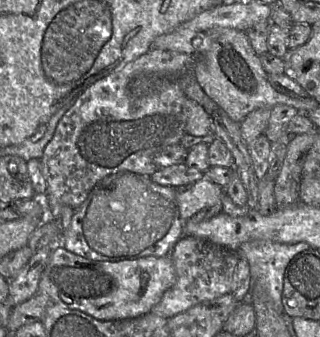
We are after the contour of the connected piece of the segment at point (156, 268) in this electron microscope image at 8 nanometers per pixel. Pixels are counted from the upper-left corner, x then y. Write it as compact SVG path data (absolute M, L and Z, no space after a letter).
M57 243L41 274L38 292L46 295L53 303L80 310L98 320L122 320L137 318L151 312L175 282L176 271L170 255L146 256L118 262L96 261L76 255L65 249L61 243Z

